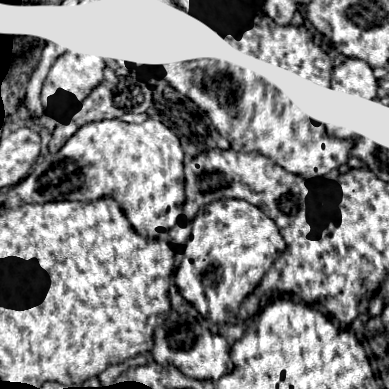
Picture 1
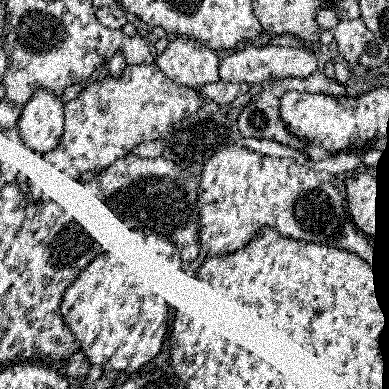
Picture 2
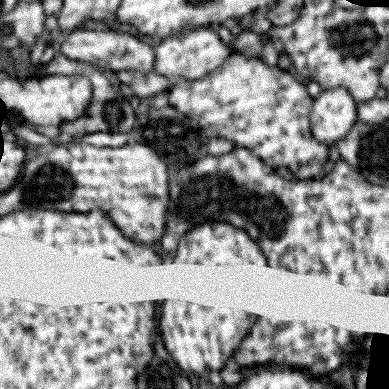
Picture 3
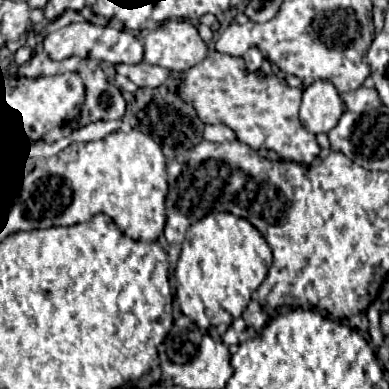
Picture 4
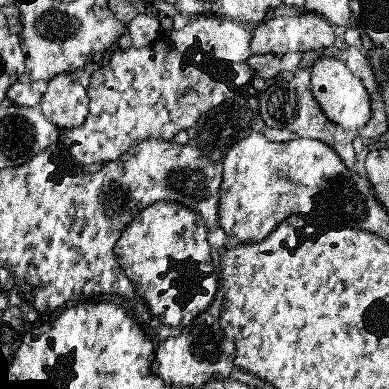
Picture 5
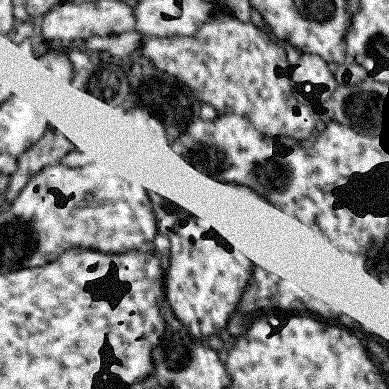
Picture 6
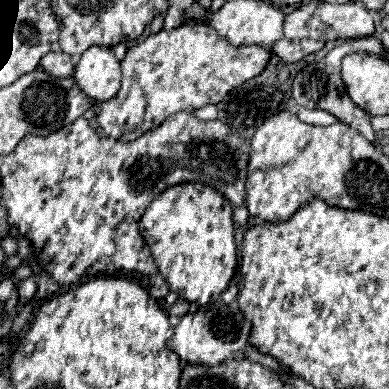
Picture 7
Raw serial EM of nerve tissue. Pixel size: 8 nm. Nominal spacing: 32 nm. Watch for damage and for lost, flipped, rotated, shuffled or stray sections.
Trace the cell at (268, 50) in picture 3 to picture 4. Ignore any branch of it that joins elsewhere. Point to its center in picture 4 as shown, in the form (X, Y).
(254, 59)

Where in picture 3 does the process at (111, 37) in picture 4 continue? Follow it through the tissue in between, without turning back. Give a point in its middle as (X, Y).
(110, 51)

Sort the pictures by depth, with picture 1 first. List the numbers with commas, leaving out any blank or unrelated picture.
1, 5, 6, 7, 3, 2, 4

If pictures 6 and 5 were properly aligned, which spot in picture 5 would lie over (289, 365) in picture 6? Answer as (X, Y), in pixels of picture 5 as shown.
(90, 358)

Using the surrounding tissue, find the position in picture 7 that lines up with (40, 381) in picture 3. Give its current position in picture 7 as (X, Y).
(344, 336)

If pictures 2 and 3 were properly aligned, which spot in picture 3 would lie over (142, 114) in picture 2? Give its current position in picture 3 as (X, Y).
(235, 108)

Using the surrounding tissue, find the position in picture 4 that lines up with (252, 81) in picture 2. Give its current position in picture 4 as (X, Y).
(108, 59)

